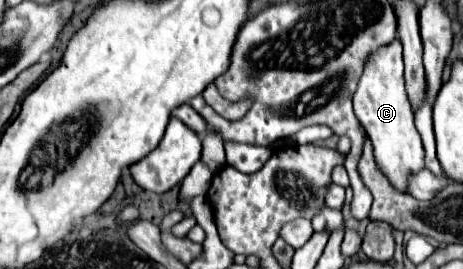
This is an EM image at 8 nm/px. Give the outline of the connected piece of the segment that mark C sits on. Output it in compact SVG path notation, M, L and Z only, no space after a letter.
M393 40L391 44L377 48L363 68L363 76L359 78L357 90L353 94L353 108L355 116L365 128L367 136L373 142L375 160L383 174L391 180L391 184L405 192L407 176L421 170L423 164L423 144L421 136L413 124L413 108L409 96L405 92L405 78L403 78L403 56L401 56L401 42Z

